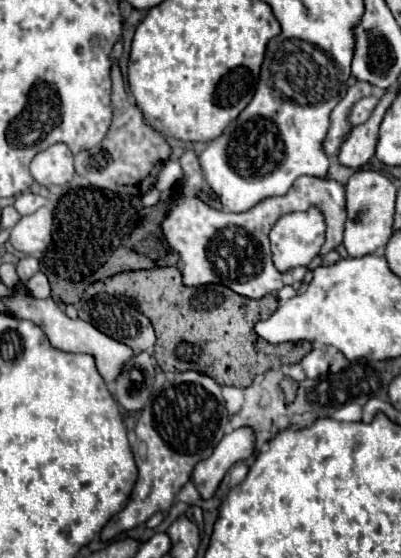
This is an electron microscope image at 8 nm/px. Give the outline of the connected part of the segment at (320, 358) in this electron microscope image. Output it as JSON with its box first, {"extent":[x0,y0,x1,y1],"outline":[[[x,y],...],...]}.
{"extent":[301,349,331,379],"outline":[[[313,349],[313,351],[307,353],[307,355],[303,357],[303,361],[301,361],[301,367],[305,369],[305,373],[307,373],[309,379],[315,379],[315,377],[327,373],[327,371],[329,371],[329,365],[331,365],[331,359],[329,359],[329,355],[327,355],[325,351],[321,351],[321,349]]]}

